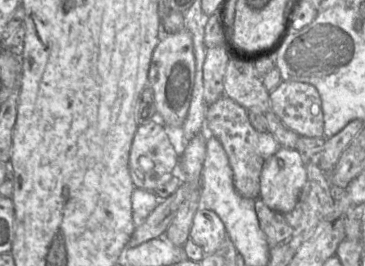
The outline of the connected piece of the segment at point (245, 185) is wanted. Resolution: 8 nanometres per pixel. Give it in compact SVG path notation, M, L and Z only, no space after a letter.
M222 95L208 107L206 128L209 134L222 144L233 170L233 181L237 192L249 199L257 199L260 195L260 175L267 159L274 155L281 145L268 131L259 132L251 125L248 111L236 101Z

